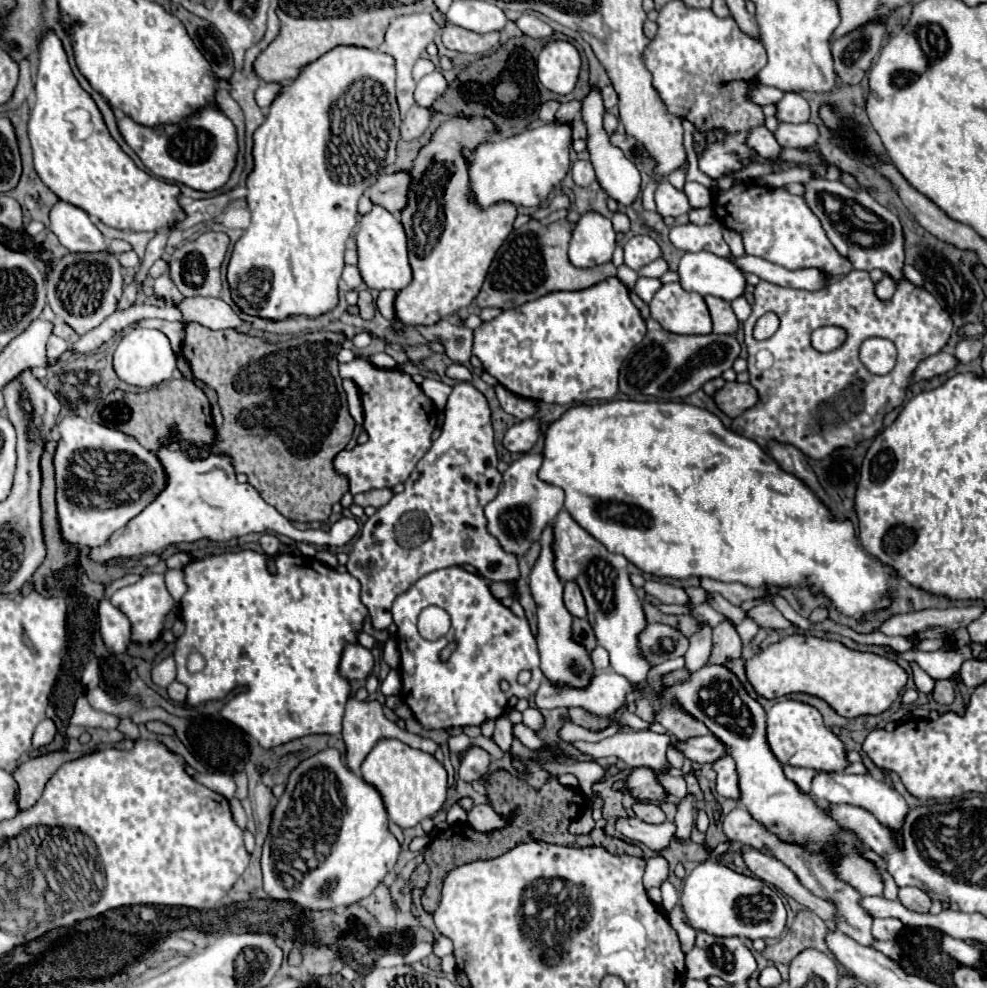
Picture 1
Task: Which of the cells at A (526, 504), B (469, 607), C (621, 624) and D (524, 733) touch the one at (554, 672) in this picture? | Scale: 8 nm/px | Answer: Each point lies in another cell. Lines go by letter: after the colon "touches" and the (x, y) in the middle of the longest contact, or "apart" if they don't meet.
A: touches (542, 532)
B: touches (539, 656)
C: touches (553, 556)
D: apart

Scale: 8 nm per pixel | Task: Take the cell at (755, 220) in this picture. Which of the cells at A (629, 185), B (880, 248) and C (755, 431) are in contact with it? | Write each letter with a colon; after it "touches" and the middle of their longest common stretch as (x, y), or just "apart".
A: apart
B: touches (826, 232)
C: touches (843, 274)

